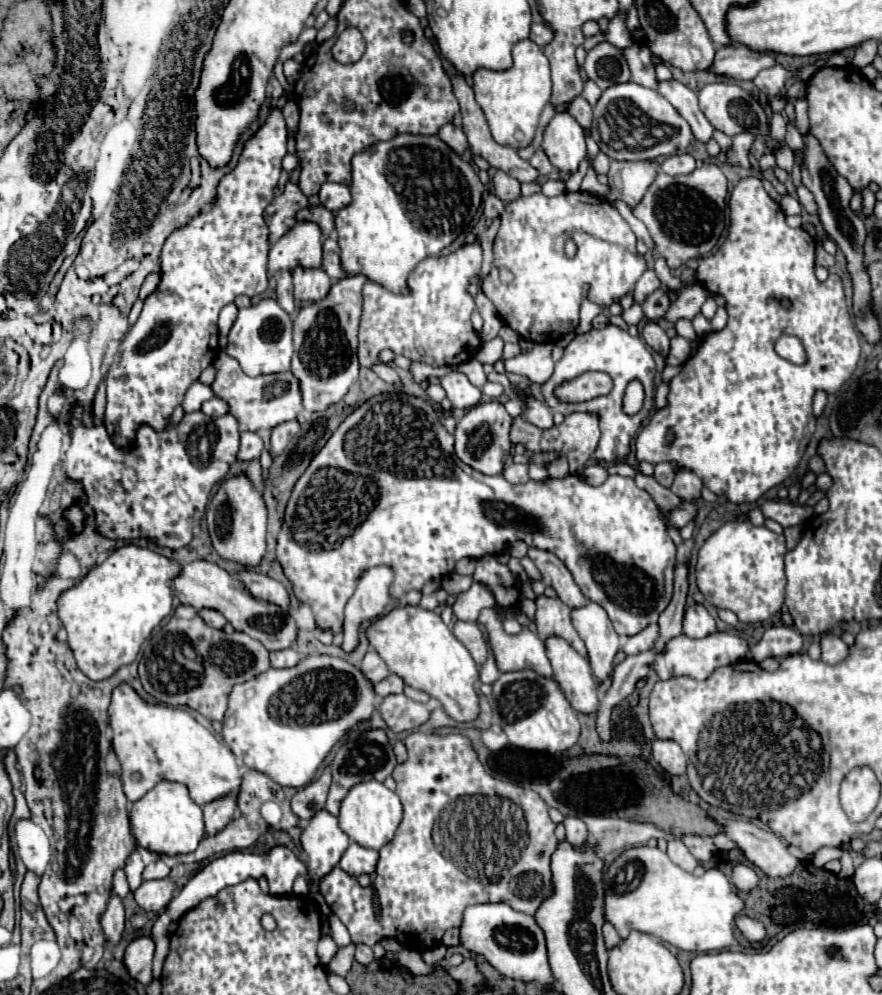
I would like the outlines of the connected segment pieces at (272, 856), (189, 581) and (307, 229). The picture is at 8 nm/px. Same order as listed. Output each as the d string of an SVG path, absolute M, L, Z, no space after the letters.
M273 846L269 852L265 854L253 854L253 852L246 852L236 850L209 862L201 872L197 872L185 886L183 890L171 900L171 904L167 906L167 910L157 918L155 926L153 926L153 932L151 932L151 938L155 940L155 958L153 958L153 978L159 978L162 976L163 962L169 954L169 938L167 938L167 926L169 922L173 920L179 920L187 910L195 908L203 898L207 896L215 896L221 888L225 886L233 886L233 884L239 884L247 878L267 878L269 882L269 888L271 888L271 894L277 894L277 896L287 896L287 894L293 894L293 882L297 876L305 876L307 874L306 864L303 864L291 848L287 846Z
M197 560L197 562L185 564L181 574L173 580L173 590L183 594L185 604L193 606L195 610L201 610L201 608L219 610L237 632L245 632L251 638L263 642L263 646L267 650L289 648L297 638L297 626L289 612L285 612L283 608L279 608L271 602L263 602L263 600L255 598L237 576L229 574L215 562Z
M297 222L285 236L279 238L271 246L268 254L269 276L277 276L281 270L293 270L295 266L303 268L321 268L321 250L323 250L323 234L319 224L315 222Z

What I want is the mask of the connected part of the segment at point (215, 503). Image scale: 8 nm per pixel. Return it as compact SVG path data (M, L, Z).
M237 474L223 480L215 496L207 504L207 524L213 548L233 562L255 566L265 554L265 534L267 534L267 506L263 494L253 486L247 474Z

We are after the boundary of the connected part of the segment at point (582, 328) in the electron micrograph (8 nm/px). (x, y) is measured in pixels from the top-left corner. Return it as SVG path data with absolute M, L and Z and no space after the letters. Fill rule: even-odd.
M585 296L580 308L579 325L575 329L576 335L584 334L591 330L593 319L601 312L605 312L605 308L595 303L590 303L590 300Z

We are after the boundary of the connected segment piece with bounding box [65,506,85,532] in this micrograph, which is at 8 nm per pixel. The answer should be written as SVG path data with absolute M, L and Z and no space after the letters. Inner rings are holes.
M73 506L71 510L67 510L67 512L65 512L65 516L73 522L73 530L75 530L75 532L79 532L79 530L81 530L81 526L83 526L83 520L85 520L85 514L81 512L81 508L79 508L79 506Z

